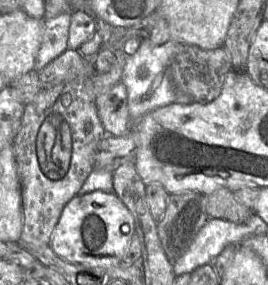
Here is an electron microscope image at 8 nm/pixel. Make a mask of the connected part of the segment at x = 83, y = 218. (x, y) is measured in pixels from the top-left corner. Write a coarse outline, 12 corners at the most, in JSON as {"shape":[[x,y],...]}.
{"shape":[[114,192],[78,194],[49,247],[89,267],[122,263],[134,218]]}

